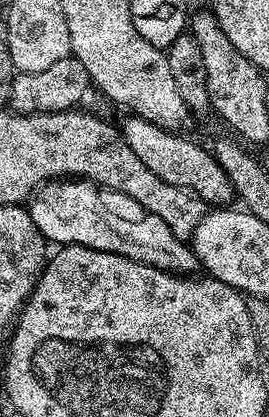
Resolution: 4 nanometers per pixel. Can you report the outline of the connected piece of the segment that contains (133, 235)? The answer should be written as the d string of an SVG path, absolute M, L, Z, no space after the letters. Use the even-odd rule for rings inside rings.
M74 177L46 181L29 200L28 210L40 233L51 244L75 243L88 249L100 249L183 277L193 276L199 270L198 258L187 240L176 237L161 217L148 213L144 205L119 191L107 191L96 183Z

